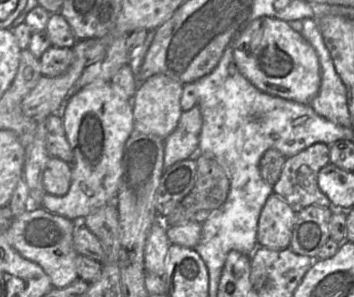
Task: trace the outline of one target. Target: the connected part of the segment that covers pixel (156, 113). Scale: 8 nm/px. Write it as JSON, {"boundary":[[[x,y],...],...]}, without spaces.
{"boundary":[[[164,74],[140,83],[132,99],[134,129],[166,139],[177,127],[183,112],[183,85]]]}

